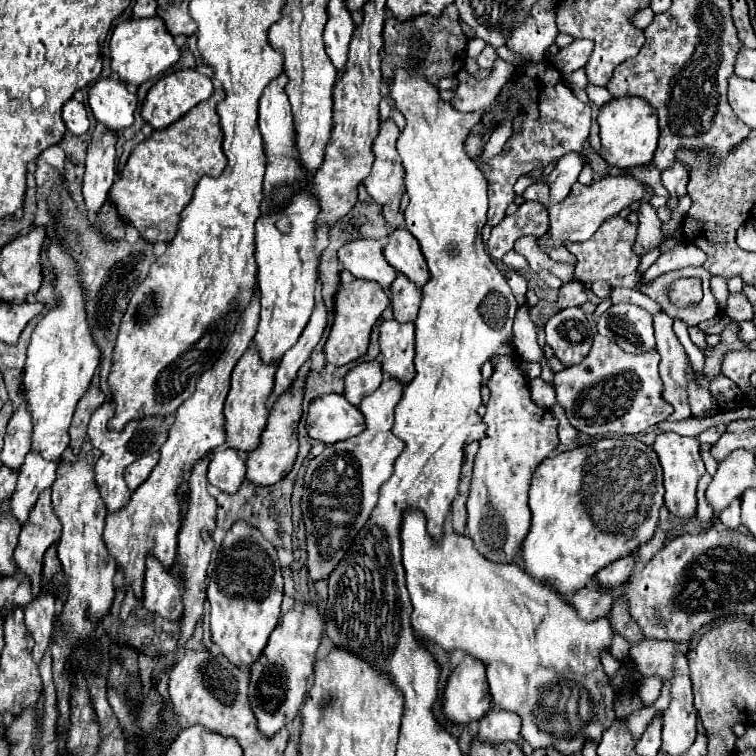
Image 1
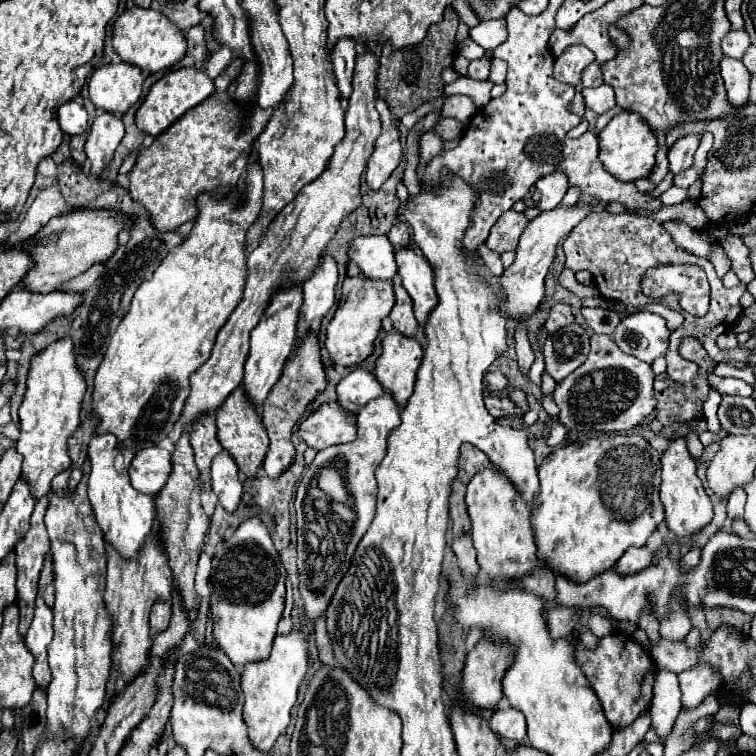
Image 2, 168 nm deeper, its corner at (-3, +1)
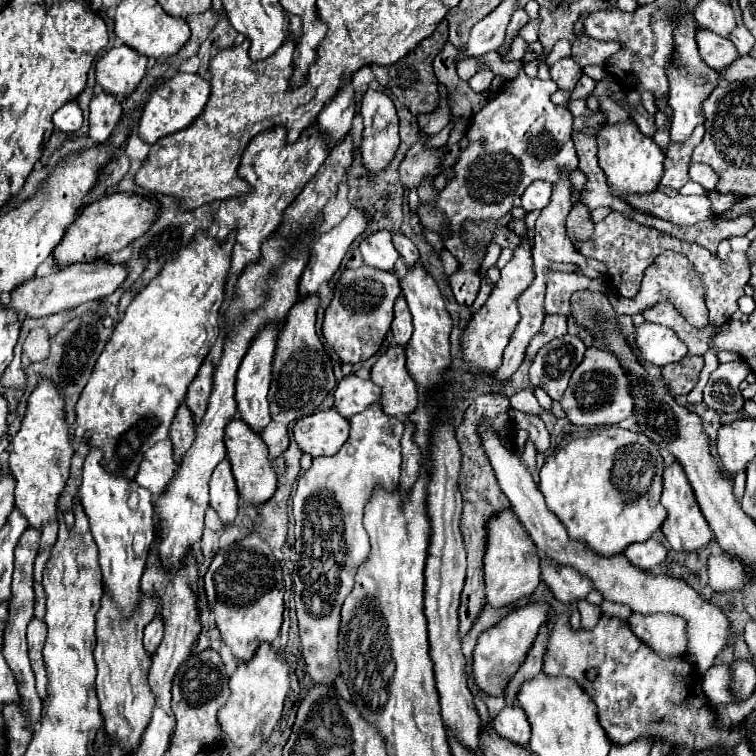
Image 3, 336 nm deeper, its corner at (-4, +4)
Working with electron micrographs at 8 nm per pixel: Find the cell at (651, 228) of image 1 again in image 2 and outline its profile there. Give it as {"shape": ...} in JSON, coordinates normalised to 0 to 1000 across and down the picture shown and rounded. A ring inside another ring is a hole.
{"shape":[[[873,193],[868,201],[868,220],[865,220],[865,230],[857,235],[865,243],[873,243],[873,238],[881,233],[884,228],[884,196]]]}

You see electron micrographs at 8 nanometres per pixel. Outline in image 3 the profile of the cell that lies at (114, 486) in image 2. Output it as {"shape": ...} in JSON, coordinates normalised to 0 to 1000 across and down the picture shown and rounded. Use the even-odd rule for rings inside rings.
{"shape":[[[123,591],[112,604],[110,615],[110,639],[104,647],[110,673],[120,692],[123,713],[131,724],[131,745],[136,755],[136,774],[147,790],[157,798],[165,813],[179,808],[184,792],[184,769],[192,753],[192,739],[197,721],[205,708],[205,676],[202,655],[184,644],[179,636],[165,634],[163,628],[144,626],[136,615],[136,597]],[[184,708],[184,716],[181,716]]]}

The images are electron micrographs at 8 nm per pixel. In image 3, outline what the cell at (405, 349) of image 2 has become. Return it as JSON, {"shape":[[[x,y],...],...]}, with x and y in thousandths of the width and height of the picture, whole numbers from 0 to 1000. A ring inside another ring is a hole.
{"shape":[[[517,456],[493,483],[491,504],[507,515],[504,538],[517,552],[536,552],[554,538],[554,515],[536,480],[536,459]]]}

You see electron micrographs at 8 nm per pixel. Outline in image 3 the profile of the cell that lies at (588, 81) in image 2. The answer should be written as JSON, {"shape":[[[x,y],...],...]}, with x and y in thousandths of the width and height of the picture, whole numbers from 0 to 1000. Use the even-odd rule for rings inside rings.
{"shape":[[[771,99],[771,102],[766,104],[766,110],[761,112],[761,118],[755,120],[755,131],[776,131],[784,118],[787,118],[787,104]]]}

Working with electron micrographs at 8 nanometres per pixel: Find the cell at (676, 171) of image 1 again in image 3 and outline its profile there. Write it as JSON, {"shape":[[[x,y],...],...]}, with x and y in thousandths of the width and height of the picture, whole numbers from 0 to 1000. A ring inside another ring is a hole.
{"shape":[[[903,25],[903,33],[898,36],[898,41],[893,41],[893,60],[898,62],[898,78],[893,78],[893,89],[888,89],[885,142],[890,144],[890,157],[888,157],[885,179],[888,179],[890,189],[906,189],[914,181],[917,171],[922,165],[933,163],[927,136],[951,112],[951,107],[948,107],[948,97],[940,94],[940,89],[935,89],[930,83],[930,78],[925,75],[922,54],[919,54],[919,28],[917,25]]]}

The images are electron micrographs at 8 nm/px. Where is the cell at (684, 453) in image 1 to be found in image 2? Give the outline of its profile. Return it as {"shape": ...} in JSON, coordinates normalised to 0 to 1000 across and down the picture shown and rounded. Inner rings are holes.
{"shape":[[[894,579],[886,585],[884,595],[876,601],[876,643],[873,661],[881,675],[881,696],[897,712],[923,706],[942,688],[942,664],[921,630],[921,611],[907,593],[905,579]]]}

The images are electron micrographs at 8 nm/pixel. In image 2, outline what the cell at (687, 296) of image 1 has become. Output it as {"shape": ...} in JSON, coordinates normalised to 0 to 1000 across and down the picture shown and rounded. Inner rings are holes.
{"shape":[[[876,349],[860,354],[849,368],[849,386],[857,394],[876,394],[881,386],[894,386],[899,405],[915,418],[929,419],[938,410],[937,368],[921,349]]]}

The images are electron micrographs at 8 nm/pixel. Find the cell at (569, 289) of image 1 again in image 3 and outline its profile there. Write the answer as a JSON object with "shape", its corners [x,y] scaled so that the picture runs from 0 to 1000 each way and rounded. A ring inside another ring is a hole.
{"shape":[[[724,417],[718,435],[702,448],[700,459],[697,459],[697,470],[708,472],[710,464],[729,448],[734,446],[745,446],[750,440],[750,419],[747,417]]]}

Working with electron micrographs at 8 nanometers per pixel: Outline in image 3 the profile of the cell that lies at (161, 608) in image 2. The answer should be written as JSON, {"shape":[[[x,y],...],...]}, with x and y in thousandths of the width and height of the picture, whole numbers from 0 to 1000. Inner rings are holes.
{"shape":[[[208,811],[202,816],[202,821],[192,829],[189,851],[192,851],[194,864],[202,864],[208,858],[208,853],[213,851],[213,845],[216,845],[216,819],[213,819],[213,811]]]}

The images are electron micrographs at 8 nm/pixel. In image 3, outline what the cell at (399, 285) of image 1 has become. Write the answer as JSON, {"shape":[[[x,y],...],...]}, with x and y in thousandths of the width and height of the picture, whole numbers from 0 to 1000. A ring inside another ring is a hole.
{"shape":[[[533,390],[522,398],[522,422],[520,422],[520,430],[517,430],[517,440],[520,440],[520,446],[528,456],[538,456],[544,443],[546,443],[544,414],[538,409],[538,401],[536,401]]]}

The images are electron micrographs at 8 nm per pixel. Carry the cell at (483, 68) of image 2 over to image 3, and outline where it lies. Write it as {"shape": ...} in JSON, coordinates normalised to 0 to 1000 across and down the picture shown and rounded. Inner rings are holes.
{"shape":[[[636,91],[636,94],[631,94],[631,97],[620,104],[620,115],[623,115],[626,120],[639,123],[639,120],[644,120],[644,118],[647,118],[647,112],[649,112],[652,102],[655,102],[655,99],[652,99],[647,91]]]}

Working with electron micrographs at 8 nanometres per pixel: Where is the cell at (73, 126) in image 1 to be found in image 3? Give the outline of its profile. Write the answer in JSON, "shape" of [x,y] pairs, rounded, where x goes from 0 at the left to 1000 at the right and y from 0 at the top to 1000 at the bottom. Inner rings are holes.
{"shape":[[[91,134],[81,144],[75,144],[70,152],[70,165],[73,165],[73,171],[78,171],[89,179],[99,176],[110,165],[110,149],[107,149],[102,134]]]}

